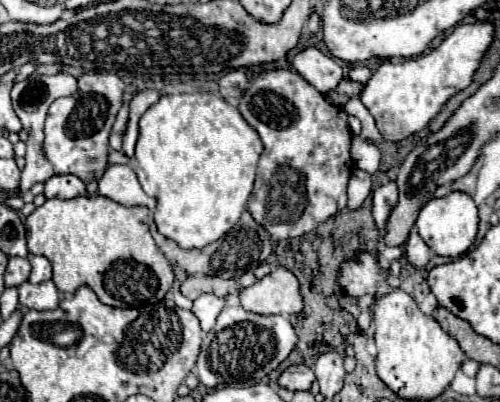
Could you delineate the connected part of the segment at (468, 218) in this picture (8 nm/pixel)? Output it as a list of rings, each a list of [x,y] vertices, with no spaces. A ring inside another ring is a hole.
[[[450,192],[444,198],[432,198],[420,212],[416,226],[422,240],[428,244],[428,248],[438,256],[448,258],[460,258],[468,252],[472,246],[476,234],[478,234],[478,208],[474,200],[466,192]]]

